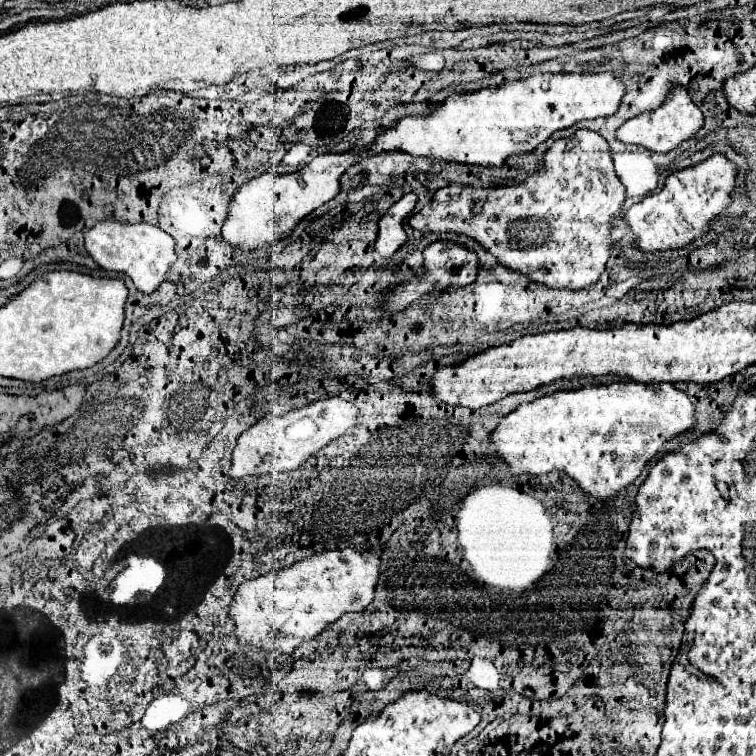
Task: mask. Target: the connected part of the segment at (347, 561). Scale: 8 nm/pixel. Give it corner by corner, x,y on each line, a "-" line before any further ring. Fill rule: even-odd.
344,548
332,550
324,554
314,554
292,568
284,568
280,572
270,572
258,576
254,580
244,582
230,606
230,616
236,624
236,636
240,644
250,644
256,648
264,648
268,652
292,652
304,640
310,640
322,632
322,628
334,620
338,620
344,612
360,612
374,598
374,588
378,580
380,566
380,550
366,552
364,548

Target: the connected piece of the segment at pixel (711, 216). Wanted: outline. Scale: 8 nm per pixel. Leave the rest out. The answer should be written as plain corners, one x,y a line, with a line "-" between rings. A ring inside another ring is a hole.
712,154
696,166
672,172
658,194
646,196
638,204
632,204
626,212
624,220
634,234
632,248
644,254
678,250
708,234
712,230
712,222
732,204
736,178
738,166
724,154

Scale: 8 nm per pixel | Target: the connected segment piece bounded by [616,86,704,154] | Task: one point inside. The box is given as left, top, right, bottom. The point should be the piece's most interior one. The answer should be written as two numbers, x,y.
676,119

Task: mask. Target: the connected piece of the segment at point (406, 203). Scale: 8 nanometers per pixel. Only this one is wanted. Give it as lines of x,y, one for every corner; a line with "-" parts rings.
408,192
396,204
392,204
388,208
388,212
380,218
376,252
382,258
390,258
406,242
406,232
402,228
402,222
414,210
416,200
418,200
418,196
414,196
414,192

